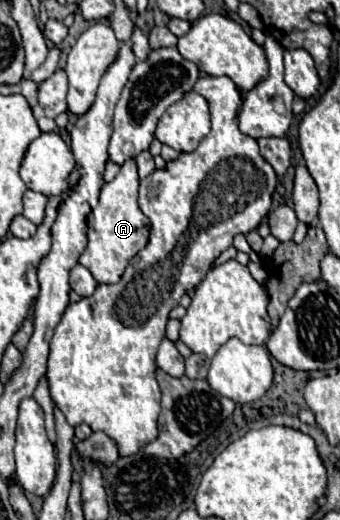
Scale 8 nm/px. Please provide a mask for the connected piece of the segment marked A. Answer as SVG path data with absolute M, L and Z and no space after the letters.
M126 160L116 174L116 178L102 186L100 202L86 218L88 224L88 244L86 250L80 254L80 264L86 266L92 276L102 284L118 282L128 260L146 246L150 234L150 222L138 208L138 172L136 162Z

